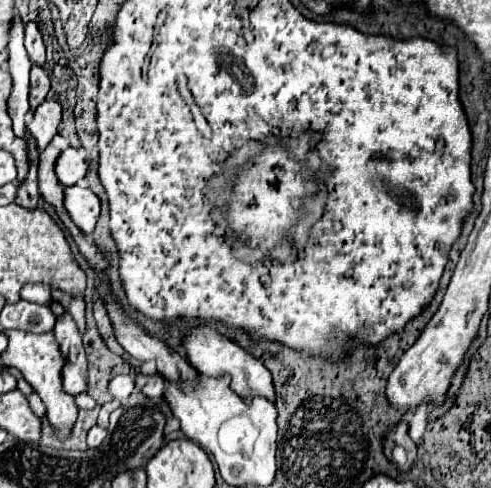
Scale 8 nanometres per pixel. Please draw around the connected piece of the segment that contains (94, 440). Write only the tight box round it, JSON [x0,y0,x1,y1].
[87,425,107,449]

